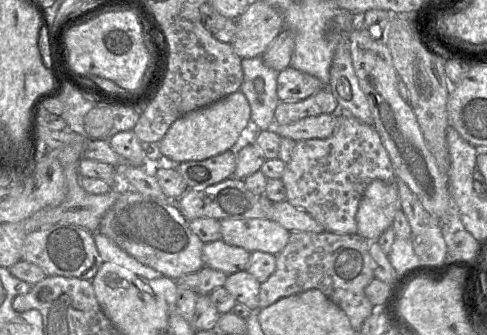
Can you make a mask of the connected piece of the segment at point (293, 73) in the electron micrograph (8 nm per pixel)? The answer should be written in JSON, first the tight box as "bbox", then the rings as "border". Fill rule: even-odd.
{"bbox":[277,66,325,102],"border":[[[291,66],[278,73],[277,95],[279,101],[298,102],[312,96],[325,87],[316,77]]]}

